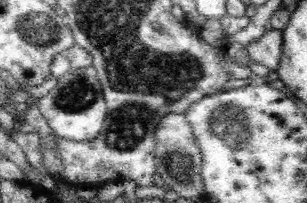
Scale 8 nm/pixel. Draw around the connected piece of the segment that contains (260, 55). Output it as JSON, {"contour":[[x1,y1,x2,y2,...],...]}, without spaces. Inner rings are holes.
{"contour":[[266,31,258,39,250,42,247,49,252,62,263,64,271,71,279,67,279,62,283,52,283,31]]}

